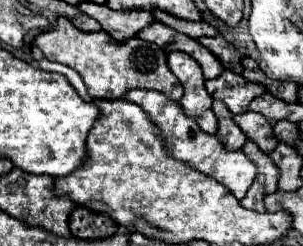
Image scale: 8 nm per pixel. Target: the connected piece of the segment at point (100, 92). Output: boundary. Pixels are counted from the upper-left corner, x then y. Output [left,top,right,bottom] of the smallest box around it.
[36,17,182,101]

